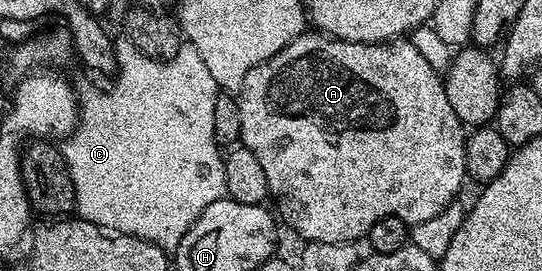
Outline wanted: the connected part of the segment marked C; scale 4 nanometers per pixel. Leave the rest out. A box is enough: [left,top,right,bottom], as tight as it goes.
[61,36,227,252]

